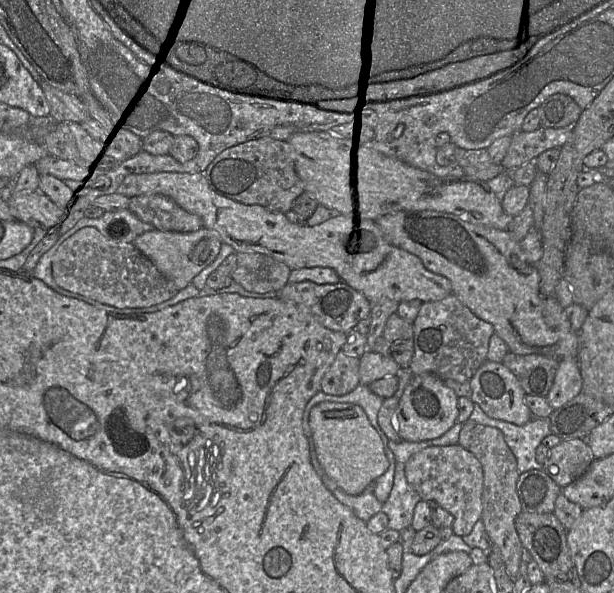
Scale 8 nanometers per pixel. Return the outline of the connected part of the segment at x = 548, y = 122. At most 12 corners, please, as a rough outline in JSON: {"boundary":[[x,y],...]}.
{"boundary":[[556,93],[539,107],[541,127],[572,128],[582,114]]}

